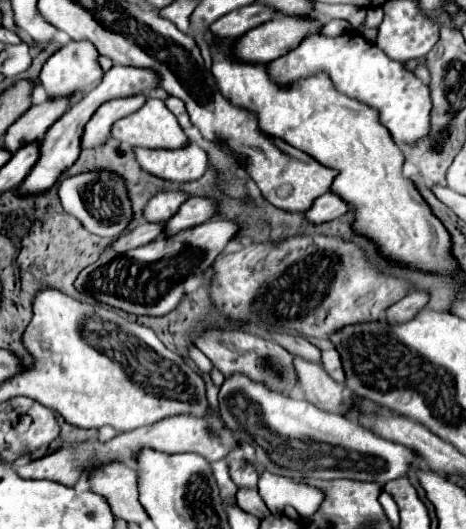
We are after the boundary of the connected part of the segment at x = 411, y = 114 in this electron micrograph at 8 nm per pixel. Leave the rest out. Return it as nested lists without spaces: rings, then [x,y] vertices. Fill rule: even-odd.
[[[345,32],[335,38],[307,34],[297,48],[279,56],[273,62],[267,62],[269,78],[279,84],[291,84],[319,72],[327,74],[341,94],[355,98],[379,112],[379,122],[389,130],[395,144],[415,146],[419,138],[425,138],[431,132],[431,92],[415,74],[409,74],[399,62],[387,58],[383,50],[375,44],[369,44],[357,32]]]

